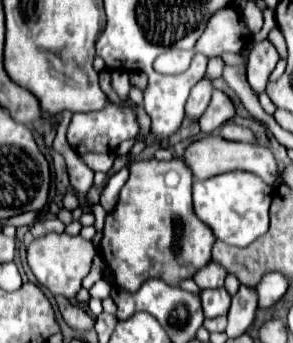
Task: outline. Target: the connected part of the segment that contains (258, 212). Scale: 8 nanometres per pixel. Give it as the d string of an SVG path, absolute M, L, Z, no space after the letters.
M235 170L213 176L209 180L193 182L193 206L195 214L213 230L213 234L229 246L249 246L263 236L269 228L269 208L274 191L259 176Z

